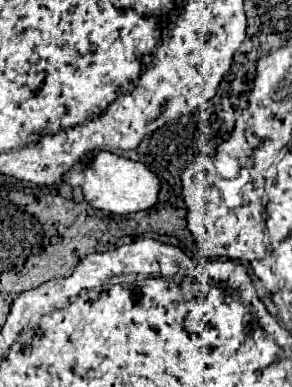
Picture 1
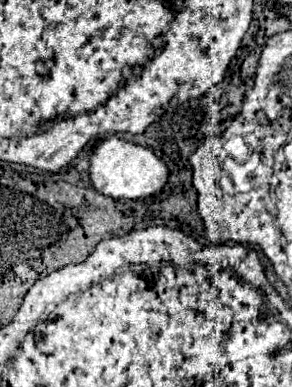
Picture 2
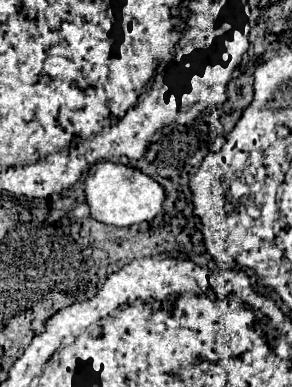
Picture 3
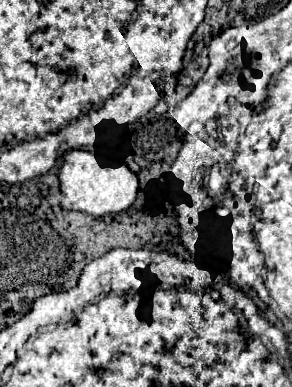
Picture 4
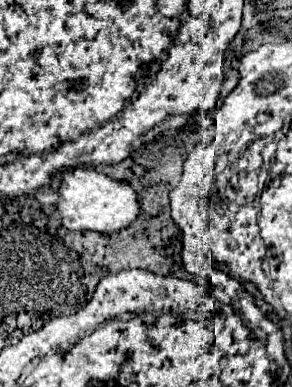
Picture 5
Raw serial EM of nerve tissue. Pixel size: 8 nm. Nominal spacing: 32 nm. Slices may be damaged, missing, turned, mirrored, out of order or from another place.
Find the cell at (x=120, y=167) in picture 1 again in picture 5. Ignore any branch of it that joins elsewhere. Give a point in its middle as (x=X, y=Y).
(x=89, y=201)

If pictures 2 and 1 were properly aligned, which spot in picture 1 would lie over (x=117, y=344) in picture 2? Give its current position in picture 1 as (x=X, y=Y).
(x=103, y=359)

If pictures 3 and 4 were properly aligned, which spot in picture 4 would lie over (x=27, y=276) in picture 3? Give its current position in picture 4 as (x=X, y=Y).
(x=3, y=261)

